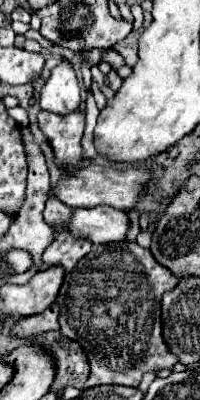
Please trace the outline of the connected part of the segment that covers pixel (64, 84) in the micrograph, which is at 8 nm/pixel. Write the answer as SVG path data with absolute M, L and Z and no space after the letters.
M61 62L53 68L51 78L39 92L41 110L49 110L55 114L69 114L79 108L81 88L77 74L71 62Z

